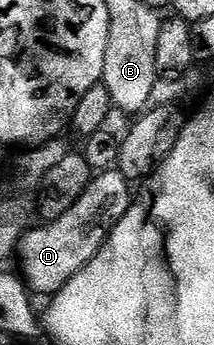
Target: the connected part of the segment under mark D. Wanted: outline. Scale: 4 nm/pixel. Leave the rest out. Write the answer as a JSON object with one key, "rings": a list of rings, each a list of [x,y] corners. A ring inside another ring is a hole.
{"rings":[[[113,167],[97,172],[93,176],[92,182],[86,187],[86,191],[82,191],[78,203],[74,203],[74,207],[70,207],[70,211],[66,211],[66,215],[58,215],[58,219],[37,224],[37,229],[29,228],[21,236],[18,246],[18,257],[20,253],[18,273],[33,294],[54,295],[62,287],[66,287],[69,279],[78,275],[78,271],[82,271],[82,267],[86,267],[86,263],[90,263],[90,259],[94,259],[94,255],[111,235],[112,228],[120,222],[122,215],[126,215],[128,206],[134,200],[134,193],[128,189],[131,189],[130,182],[121,175],[119,168]]]}

